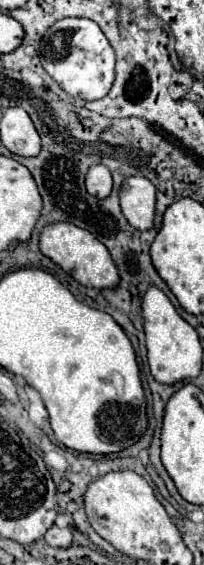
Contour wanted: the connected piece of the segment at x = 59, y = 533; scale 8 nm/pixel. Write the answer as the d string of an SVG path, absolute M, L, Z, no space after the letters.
M52 525L46 535L44 535L46 543L52 547L60 547L60 549L68 549L72 545L72 533L70 529L60 529L56 525Z

